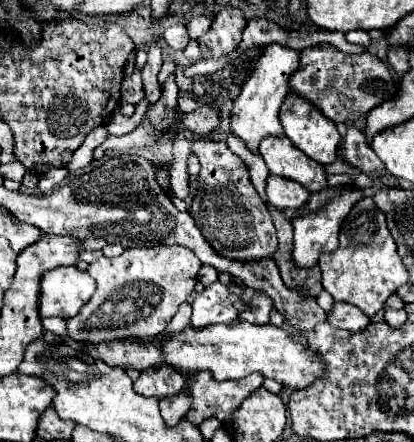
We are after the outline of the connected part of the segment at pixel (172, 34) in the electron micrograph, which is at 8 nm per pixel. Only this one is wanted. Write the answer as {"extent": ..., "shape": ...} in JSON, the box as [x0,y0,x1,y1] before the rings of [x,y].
{"extent":[162,23,190,51],"shape":[[[182,23],[168,27],[162,37],[164,37],[164,41],[166,41],[172,49],[180,49],[180,51],[186,49],[186,45],[188,45],[188,41],[190,41],[190,37],[188,37],[188,33],[186,33],[186,27],[184,27]]]}

